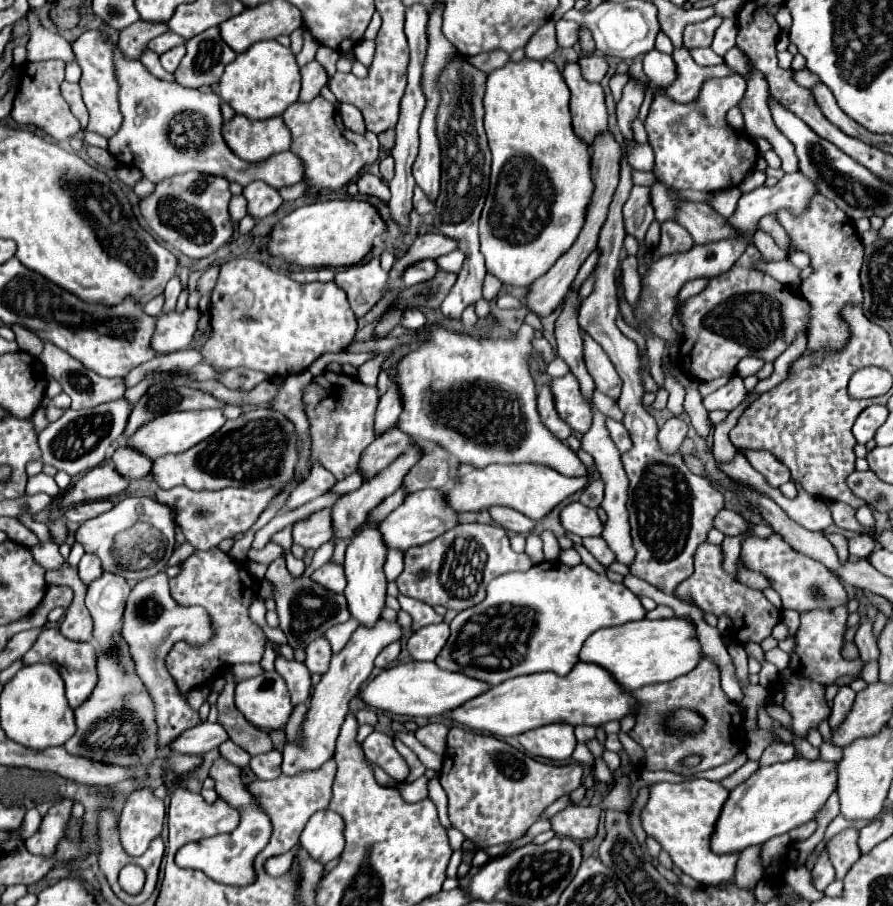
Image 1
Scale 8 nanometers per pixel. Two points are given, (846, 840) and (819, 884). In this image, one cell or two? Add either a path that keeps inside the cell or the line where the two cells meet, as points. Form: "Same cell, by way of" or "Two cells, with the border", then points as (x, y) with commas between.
Two cells, with the border (826, 849), (828, 860), (831, 862), (831, 865), (833, 865), (836, 871), (836, 879)

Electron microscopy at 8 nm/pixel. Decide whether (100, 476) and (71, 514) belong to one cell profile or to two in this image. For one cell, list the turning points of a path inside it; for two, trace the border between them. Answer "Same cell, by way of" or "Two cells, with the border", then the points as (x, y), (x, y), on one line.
Two cells, with the border (65, 509), (79, 503), (103, 499), (112, 499)

